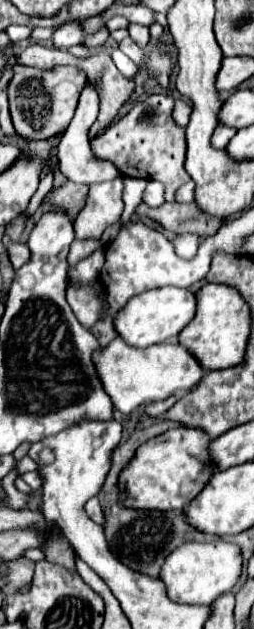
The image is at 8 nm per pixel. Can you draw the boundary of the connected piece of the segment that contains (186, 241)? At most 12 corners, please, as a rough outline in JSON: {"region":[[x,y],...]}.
{"region":[[190,233],[174,239],[174,249],[184,259],[194,259],[198,237]]}

